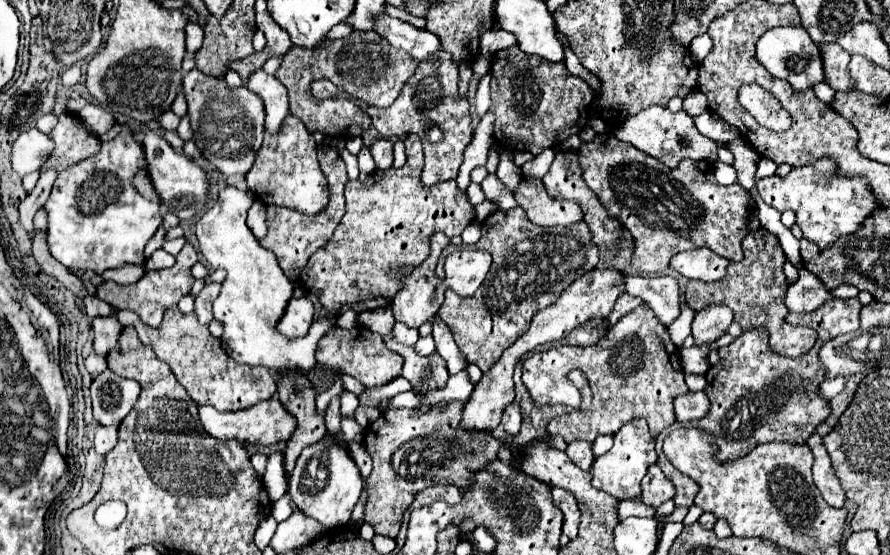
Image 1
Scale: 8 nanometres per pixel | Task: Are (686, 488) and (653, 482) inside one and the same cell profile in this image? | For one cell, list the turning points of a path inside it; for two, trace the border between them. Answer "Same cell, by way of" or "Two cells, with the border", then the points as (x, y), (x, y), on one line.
Two cells, with the border (657, 463), (659, 465), (659, 468), (661, 468), (661, 470), (669, 477), (669, 480), (671, 480), (671, 482), (675, 485), (676, 494), (673, 499)

